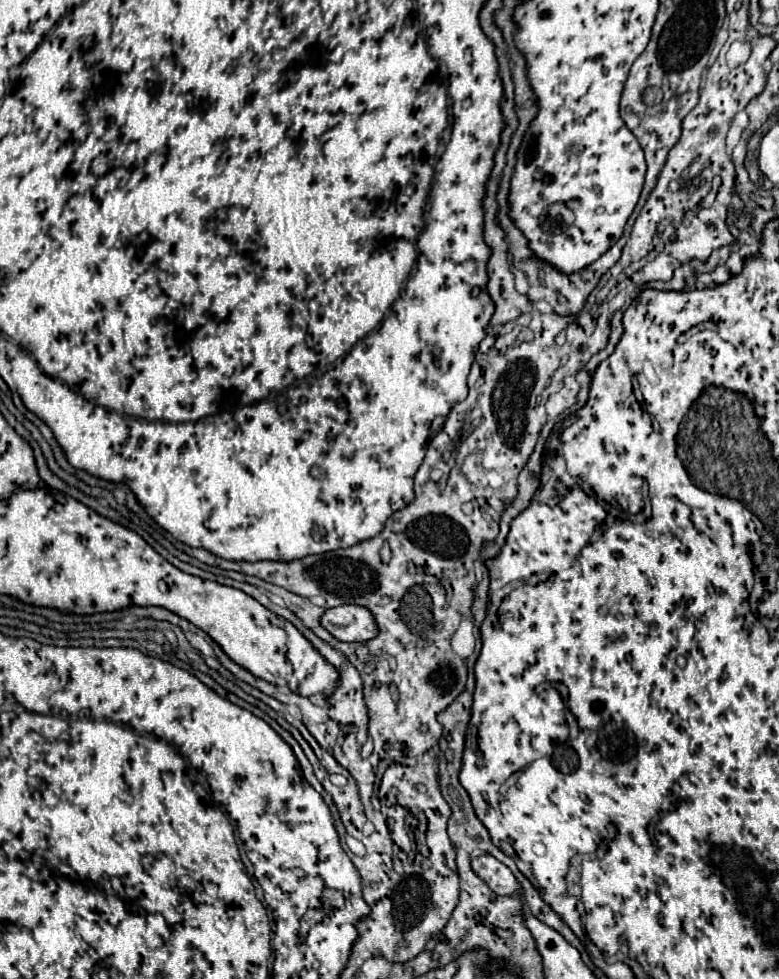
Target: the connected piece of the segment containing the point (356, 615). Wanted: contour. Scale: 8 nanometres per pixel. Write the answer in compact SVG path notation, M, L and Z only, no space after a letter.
M339 605L325 609L321 615L321 625L339 641L369 641L377 635L371 611L359 605Z

